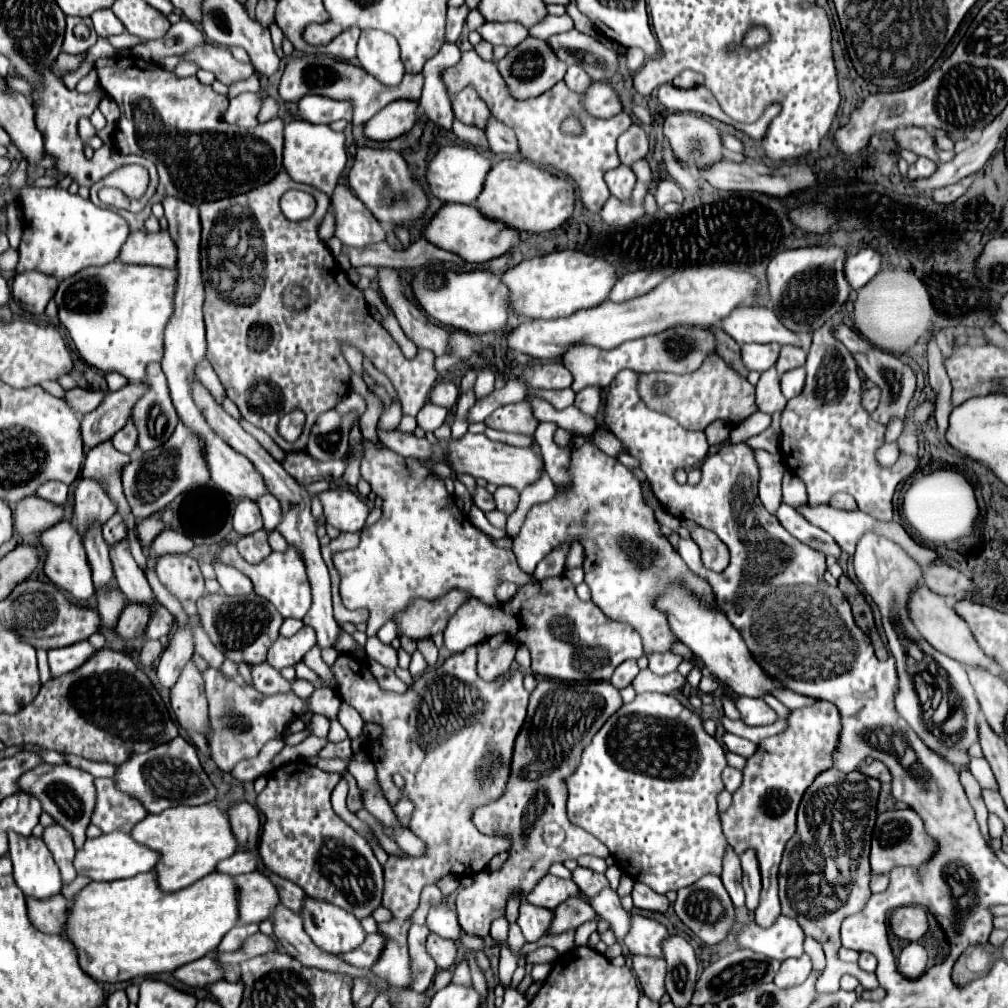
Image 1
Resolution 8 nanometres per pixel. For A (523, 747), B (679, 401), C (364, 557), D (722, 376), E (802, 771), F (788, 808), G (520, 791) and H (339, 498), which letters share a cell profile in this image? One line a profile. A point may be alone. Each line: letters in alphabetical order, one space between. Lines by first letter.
A G
B D
C
E F
H

